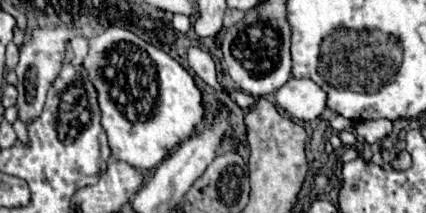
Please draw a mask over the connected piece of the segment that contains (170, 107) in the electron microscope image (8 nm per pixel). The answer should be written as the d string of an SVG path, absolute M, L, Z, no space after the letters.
M110 27L90 41L84 67L98 91L102 125L112 157L136 169L158 167L168 153L192 137L206 119L204 95L194 77L168 53L148 45L122 27Z

